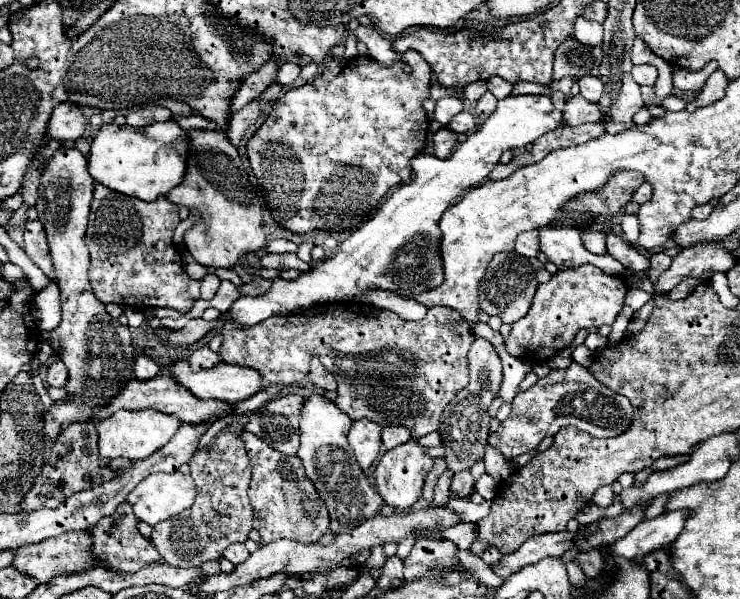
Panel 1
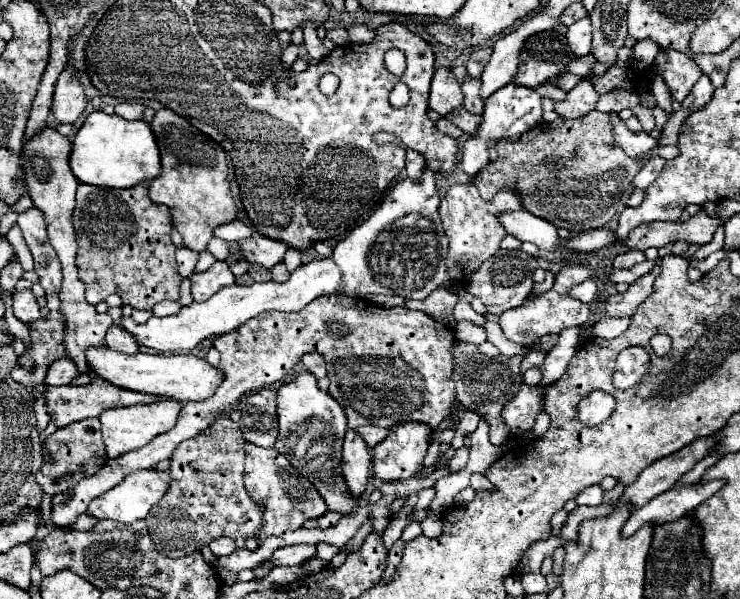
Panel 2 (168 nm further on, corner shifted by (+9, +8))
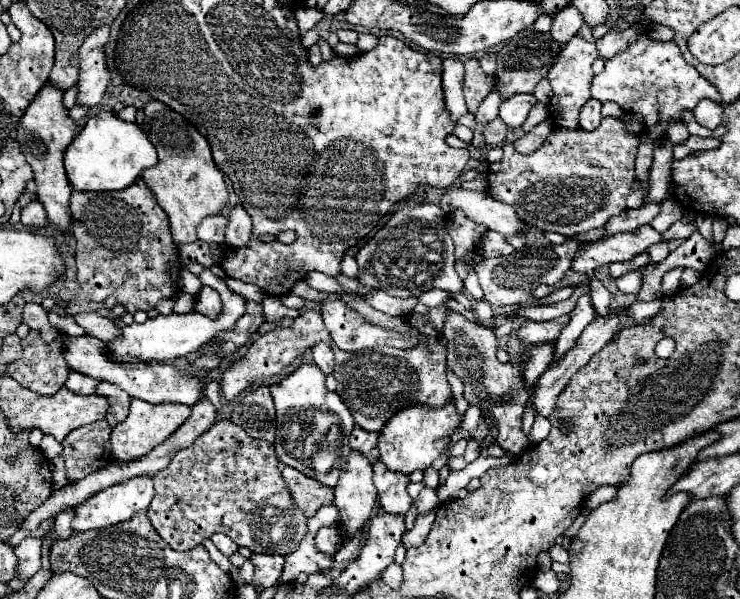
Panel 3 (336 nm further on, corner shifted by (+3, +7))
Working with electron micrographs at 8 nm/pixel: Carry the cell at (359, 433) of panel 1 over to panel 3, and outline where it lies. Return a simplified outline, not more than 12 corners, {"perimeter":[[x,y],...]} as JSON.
{"perimeter":[[350,452],[334,504],[346,536],[372,516],[378,496],[372,462]]}

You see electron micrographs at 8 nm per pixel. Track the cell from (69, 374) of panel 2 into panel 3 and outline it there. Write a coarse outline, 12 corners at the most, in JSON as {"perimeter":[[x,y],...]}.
{"perimeter":[[70,370],[64,386],[76,394],[94,394],[98,380]]}

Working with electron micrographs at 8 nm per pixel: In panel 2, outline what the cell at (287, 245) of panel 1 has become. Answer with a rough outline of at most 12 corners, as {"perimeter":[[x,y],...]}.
{"perimeter":[[230,221],[214,229],[214,237],[228,243],[250,239],[252,227]]}

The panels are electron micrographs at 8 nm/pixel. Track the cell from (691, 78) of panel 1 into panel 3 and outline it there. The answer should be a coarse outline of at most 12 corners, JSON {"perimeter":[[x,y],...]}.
{"perimeter":[[642,34],[592,98],[642,114],[658,140],[716,88],[674,42]]}

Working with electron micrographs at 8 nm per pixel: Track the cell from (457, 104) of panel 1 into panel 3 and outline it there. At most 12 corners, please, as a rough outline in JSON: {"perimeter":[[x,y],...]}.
{"perimeter":[[442,62],[444,102],[450,118],[466,110],[462,94],[464,64]]}

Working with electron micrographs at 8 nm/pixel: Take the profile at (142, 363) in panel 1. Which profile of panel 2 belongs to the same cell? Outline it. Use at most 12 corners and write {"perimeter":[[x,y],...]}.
{"perimeter":[[118,325],[108,329],[106,345],[110,349],[138,353],[138,343]]}

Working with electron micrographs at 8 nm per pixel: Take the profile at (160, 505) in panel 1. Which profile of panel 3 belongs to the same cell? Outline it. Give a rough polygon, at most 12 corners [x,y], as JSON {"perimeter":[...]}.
{"perimeter":[[150,476],[94,494],[76,508],[72,528],[106,528],[148,510]]}

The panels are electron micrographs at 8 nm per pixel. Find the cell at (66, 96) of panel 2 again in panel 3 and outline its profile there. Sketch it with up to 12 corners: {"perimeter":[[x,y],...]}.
{"perimeter":[[108,26],[78,50],[78,106],[94,108],[110,72],[104,58]]}

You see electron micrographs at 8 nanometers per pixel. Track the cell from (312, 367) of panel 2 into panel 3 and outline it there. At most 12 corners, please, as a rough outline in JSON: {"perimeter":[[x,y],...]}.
{"perimeter":[[316,344],[312,358],[324,374],[332,372],[330,346]]}

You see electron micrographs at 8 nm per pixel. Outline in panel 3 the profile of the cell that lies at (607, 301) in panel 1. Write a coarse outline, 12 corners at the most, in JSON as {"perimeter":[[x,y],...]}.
{"perimeter":[[570,314],[548,322],[524,320],[516,336],[526,346],[556,342]]}

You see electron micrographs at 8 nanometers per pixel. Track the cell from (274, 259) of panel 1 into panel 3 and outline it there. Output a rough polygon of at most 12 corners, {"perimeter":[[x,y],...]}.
{"perimeter":[[242,206],[228,216],[226,244],[248,246],[252,224]]}

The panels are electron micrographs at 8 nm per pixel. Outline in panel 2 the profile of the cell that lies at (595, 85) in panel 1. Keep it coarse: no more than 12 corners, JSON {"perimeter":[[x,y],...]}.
{"perimeter":[[590,81],[578,83],[556,103],[564,119],[578,119],[598,103]]}

